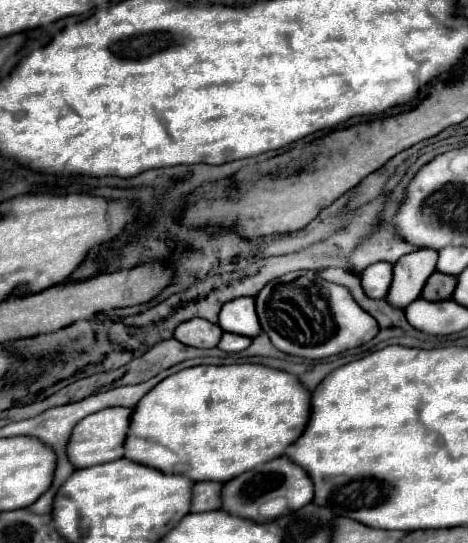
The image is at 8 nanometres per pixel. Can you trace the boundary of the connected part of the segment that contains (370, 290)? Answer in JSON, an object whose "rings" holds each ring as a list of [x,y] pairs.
{"rings":[[[376,262],[376,264],[368,266],[360,274],[360,282],[362,282],[362,288],[368,298],[374,298],[374,300],[384,298],[388,294],[390,282],[392,282],[392,264]]]}

